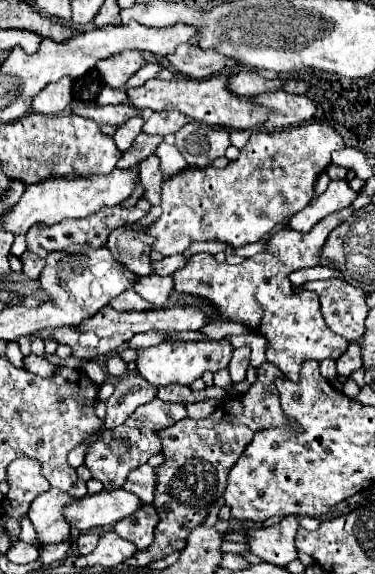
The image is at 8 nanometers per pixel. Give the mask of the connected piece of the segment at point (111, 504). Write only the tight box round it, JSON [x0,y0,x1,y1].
[65,488,145,532]

